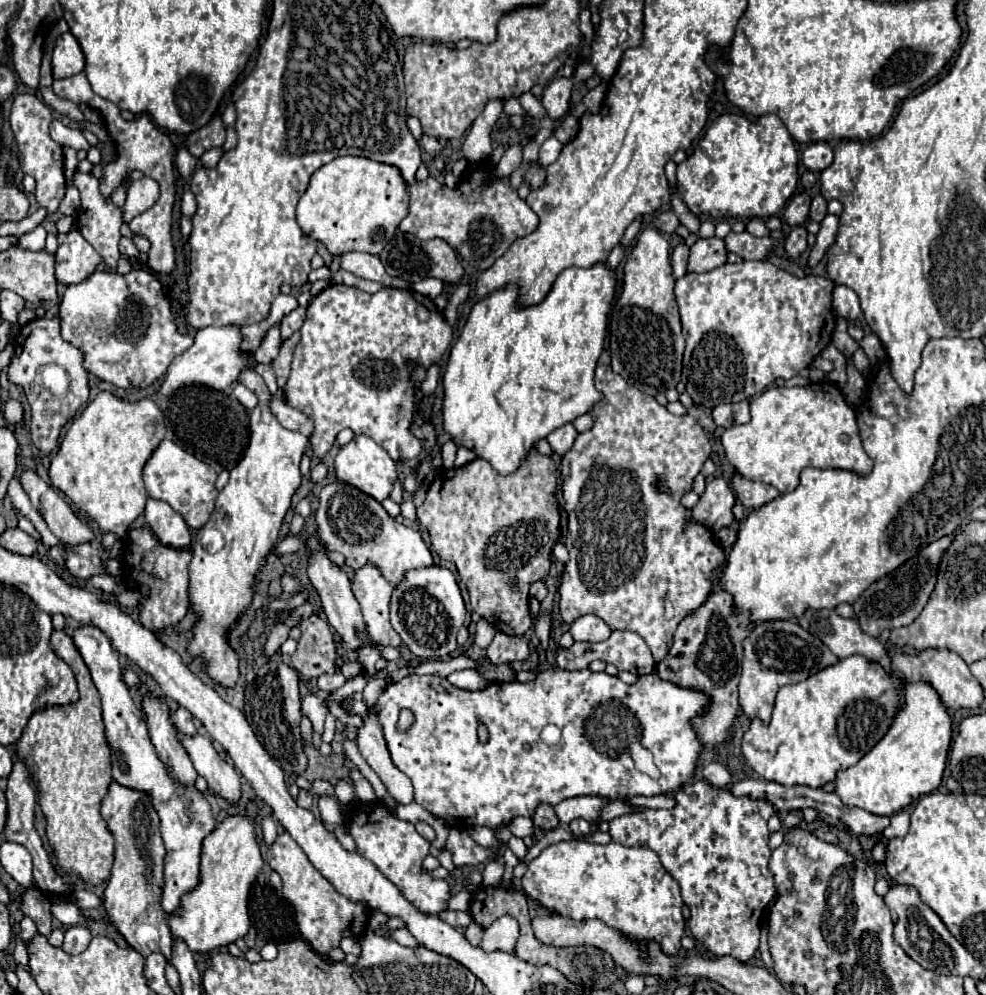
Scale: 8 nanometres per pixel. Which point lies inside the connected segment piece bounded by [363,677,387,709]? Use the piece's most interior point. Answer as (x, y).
(375, 687)

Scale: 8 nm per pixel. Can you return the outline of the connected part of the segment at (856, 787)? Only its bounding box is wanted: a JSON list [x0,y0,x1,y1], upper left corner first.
[835,683,951,815]

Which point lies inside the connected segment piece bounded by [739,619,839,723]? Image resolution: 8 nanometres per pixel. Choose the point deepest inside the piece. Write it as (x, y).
(777, 653)

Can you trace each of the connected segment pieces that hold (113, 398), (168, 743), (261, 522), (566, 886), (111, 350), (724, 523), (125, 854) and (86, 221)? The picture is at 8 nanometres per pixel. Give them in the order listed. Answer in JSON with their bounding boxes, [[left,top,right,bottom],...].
[[49,391,163,539],[143,697,197,787],[189,371,309,687],[523,839,685,951],[59,269,193,389],[693,477,735,531],[101,781,173,959],[73,173,123,269]]

